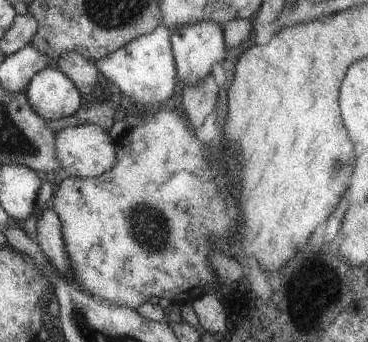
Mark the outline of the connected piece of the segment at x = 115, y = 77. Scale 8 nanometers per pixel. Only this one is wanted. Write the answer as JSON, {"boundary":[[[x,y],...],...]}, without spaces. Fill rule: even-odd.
{"boundary":[[[160,24],[146,36],[138,36],[138,39],[130,40],[129,44],[124,44],[106,57],[95,61],[101,80],[110,82],[109,87],[132,98],[139,106],[152,105],[156,102],[169,103],[178,76],[171,39],[170,28]]]}

